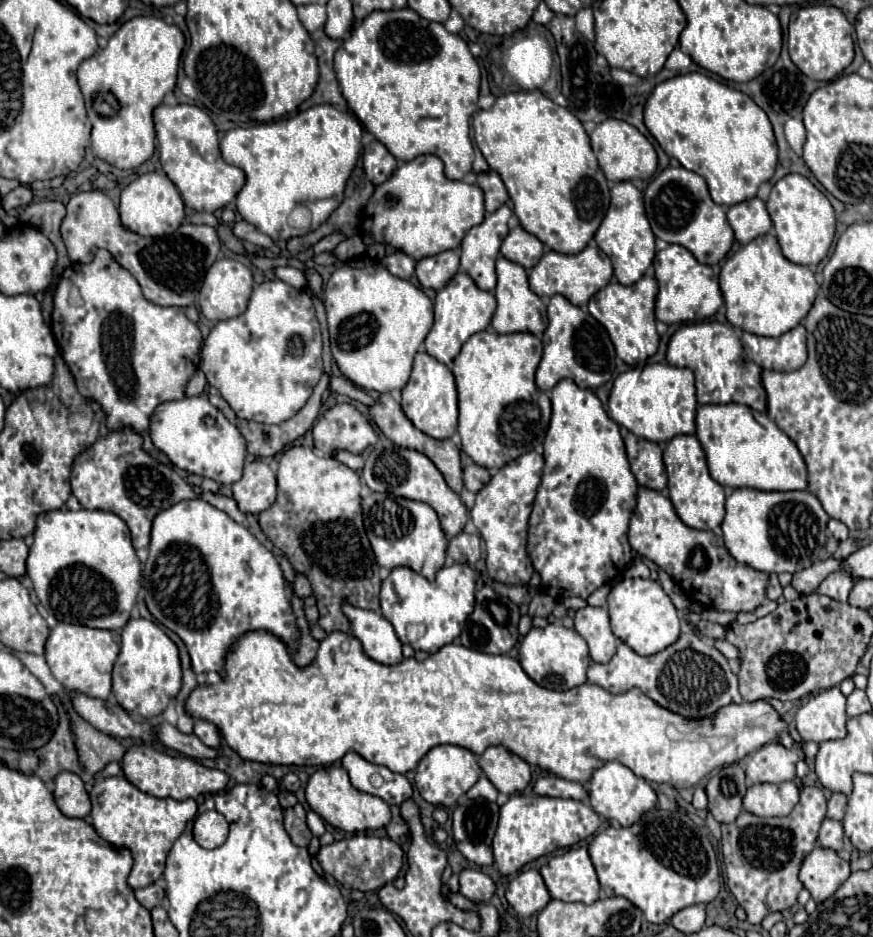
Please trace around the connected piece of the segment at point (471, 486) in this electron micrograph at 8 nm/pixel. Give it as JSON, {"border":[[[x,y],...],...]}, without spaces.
{"border":[[[471,463],[471,465],[465,467],[463,483],[465,483],[465,489],[467,489],[467,491],[477,493],[477,491],[487,483],[487,481],[489,481],[489,471],[487,471],[485,467],[475,465],[475,463]]]}

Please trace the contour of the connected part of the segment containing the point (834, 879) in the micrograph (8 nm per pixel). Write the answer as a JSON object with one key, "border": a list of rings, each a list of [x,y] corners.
{"border":[[[815,847],[803,861],[799,879],[809,889],[815,903],[829,899],[851,875],[849,863],[843,861],[835,851]]]}

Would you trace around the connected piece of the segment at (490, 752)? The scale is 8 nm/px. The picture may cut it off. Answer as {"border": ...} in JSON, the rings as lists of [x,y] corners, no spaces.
{"border":[[[501,745],[489,747],[477,761],[489,781],[505,795],[521,793],[531,781],[529,763]]]}

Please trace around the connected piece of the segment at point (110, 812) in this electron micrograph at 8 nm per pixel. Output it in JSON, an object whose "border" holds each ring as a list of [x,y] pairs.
{"border":[[[125,775],[105,777],[103,781],[97,781],[89,791],[89,797],[93,805],[91,825],[95,827],[95,831],[111,845],[127,847],[133,853],[135,863],[129,875],[129,885],[133,889],[147,887],[163,875],[167,853],[171,851],[175,839],[183,833],[185,825],[197,815],[195,799],[175,801],[171,797],[159,799],[147,795],[139,791],[133,783],[129,783]]]}

